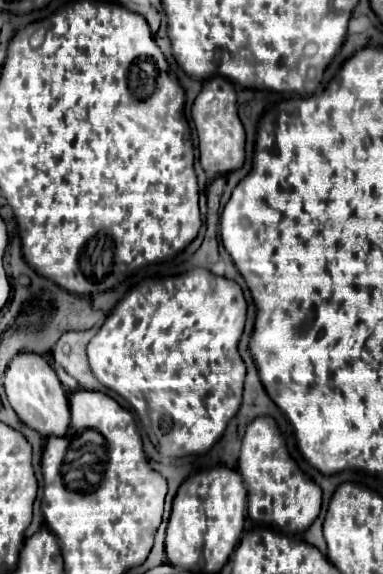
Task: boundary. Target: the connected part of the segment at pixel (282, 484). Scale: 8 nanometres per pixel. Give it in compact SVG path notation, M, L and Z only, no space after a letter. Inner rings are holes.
M257 416L245 430L239 472L249 492L249 516L255 522L275 524L285 534L305 532L321 510L321 488L299 470L295 460L289 456L285 440L271 416Z

